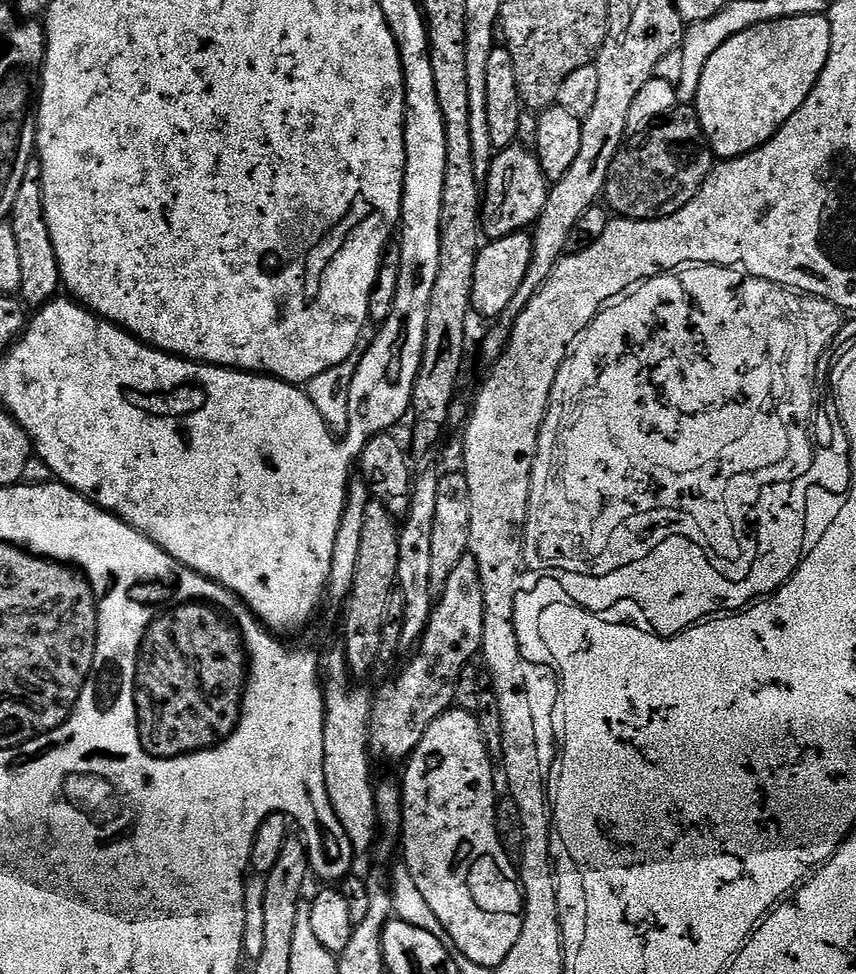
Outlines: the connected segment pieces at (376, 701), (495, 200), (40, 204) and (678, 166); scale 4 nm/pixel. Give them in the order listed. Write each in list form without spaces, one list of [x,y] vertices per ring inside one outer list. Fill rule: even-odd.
[[[467,554],[450,573],[443,591],[439,593],[438,599],[432,605],[430,622],[414,652],[416,657],[401,670],[400,677],[393,684],[388,684],[380,693],[378,691],[375,693],[372,701],[370,752],[377,761],[407,761],[412,751],[418,746],[418,742],[422,742],[426,730],[430,730],[430,726],[434,726],[434,722],[442,718],[442,714],[455,705],[458,678],[462,678],[462,670],[466,670],[466,666],[481,655],[485,626],[486,598],[482,594],[482,574],[478,570],[475,557]]]
[[[517,142],[499,149],[495,155],[482,188],[482,232],[485,237],[497,240],[535,225],[542,206],[546,206],[550,181],[544,176],[539,158],[531,147]]]
[[[33,158],[28,164],[26,178],[22,178],[22,187],[18,189],[18,198],[14,198],[10,223],[14,238],[18,241],[18,259],[22,261],[22,282],[19,295],[25,305],[43,306],[57,299],[62,292],[60,267],[54,254],[54,242],[50,242],[50,226],[46,226],[46,210],[42,194],[42,166],[39,159]]]
[[[688,106],[685,112],[677,110],[663,122],[653,124],[641,136],[632,136],[621,147],[614,162],[610,162],[603,199],[617,217],[626,220],[661,220],[673,216],[675,212],[682,210],[682,206],[686,206],[686,202],[695,198],[713,167],[714,157],[708,147],[708,139],[704,136],[698,114],[695,107]]]

